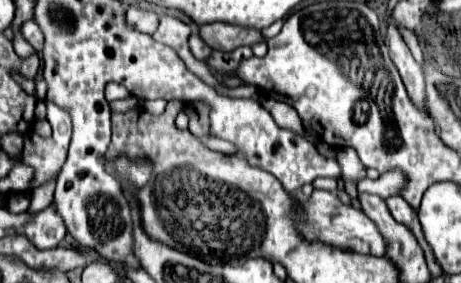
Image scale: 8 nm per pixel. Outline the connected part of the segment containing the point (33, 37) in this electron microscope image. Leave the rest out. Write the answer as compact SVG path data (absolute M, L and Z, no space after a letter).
M34 20L24 22L24 24L20 26L20 34L24 36L24 40L26 40L28 44L32 44L32 46L34 46L34 50L36 50L36 52L40 52L40 50L42 50L44 36L42 36L42 32L40 32L40 28L38 28L38 24L36 24Z

